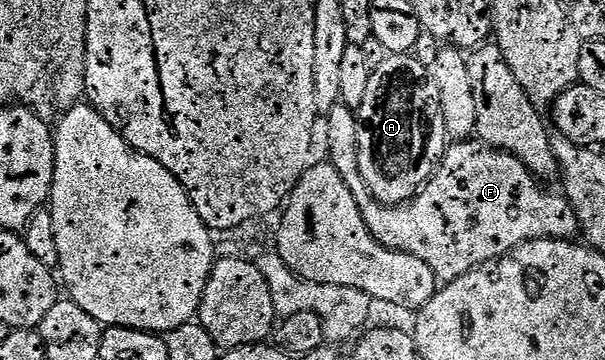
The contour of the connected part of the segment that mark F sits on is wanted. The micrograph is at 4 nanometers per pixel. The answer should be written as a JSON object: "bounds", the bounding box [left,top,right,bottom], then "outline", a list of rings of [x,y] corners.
{"bounds":[324,103,579,283],"outline":[[[340,103],[331,107],[324,118],[325,137],[329,140],[328,164],[339,171],[343,183],[355,195],[355,203],[359,203],[359,211],[363,215],[363,223],[371,231],[371,235],[388,249],[400,253],[415,255],[415,259],[423,259],[431,271],[435,271],[438,282],[448,283],[467,275],[473,269],[479,269],[498,261],[510,253],[515,246],[524,241],[535,239],[555,239],[567,241],[576,238],[579,233],[577,212],[571,207],[569,198],[560,192],[552,193],[544,189],[542,182],[533,176],[531,170],[515,155],[503,150],[493,149],[478,139],[454,141],[446,148],[437,170],[430,175],[428,181],[417,190],[417,194],[404,205],[385,205],[370,193],[362,177],[362,162],[359,160],[357,145],[357,114]]]}

